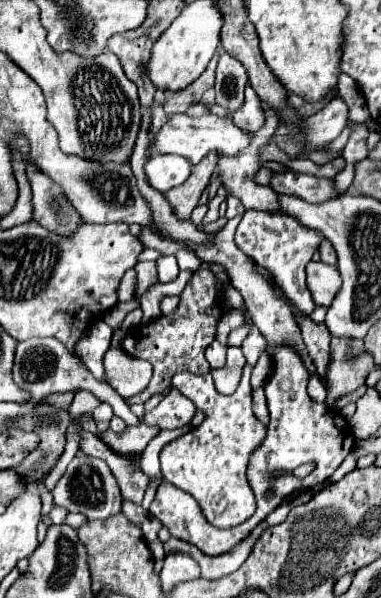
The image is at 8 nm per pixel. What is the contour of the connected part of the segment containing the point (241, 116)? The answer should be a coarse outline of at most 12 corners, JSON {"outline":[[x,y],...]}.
{"outline":[[247,82],[233,124],[255,134],[265,122],[259,96]]}

